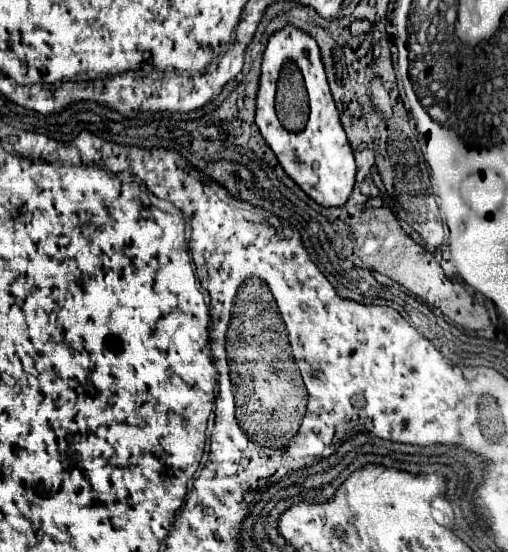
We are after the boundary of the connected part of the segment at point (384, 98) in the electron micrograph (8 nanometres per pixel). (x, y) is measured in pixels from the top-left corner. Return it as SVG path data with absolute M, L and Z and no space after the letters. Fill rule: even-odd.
M378 78L372 80L372 86L370 86L370 96L372 96L372 102L376 106L376 110L382 114L382 116L392 116L392 104L390 104L390 98L388 98L388 92L382 88L382 82Z

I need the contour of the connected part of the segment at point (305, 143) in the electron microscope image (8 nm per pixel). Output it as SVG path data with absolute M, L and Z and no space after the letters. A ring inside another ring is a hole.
M284 26L280 32L276 32L268 40L264 60L262 60L260 90L256 98L256 126L262 138L266 140L266 144L276 154L284 172L314 202L318 202L324 208L340 208L346 204L346 200L352 194L354 176L356 176L354 154L346 138L346 132L342 128L334 98L330 96L326 72L320 58L320 48L308 34L304 34L302 30L296 30L294 26ZM286 62L294 62L302 70L302 76L306 78L306 88L310 94L310 122L306 124L306 130L302 130L302 134L290 134L288 130L282 130L282 124L278 122L278 116L274 110L276 82L282 72L282 64Z

